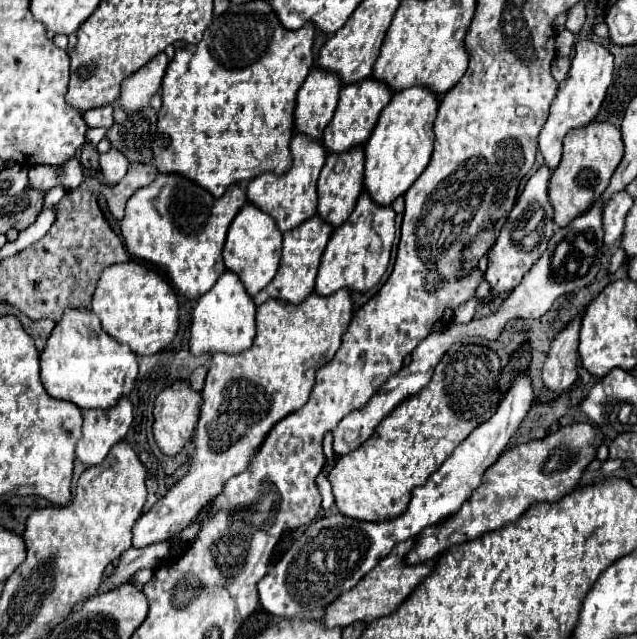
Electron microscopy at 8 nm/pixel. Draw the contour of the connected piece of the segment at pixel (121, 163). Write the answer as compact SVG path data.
M111 148L107 154L99 156L99 166L101 166L101 174L107 184L119 184L119 180L129 170L127 158L121 152L117 152L115 148Z

